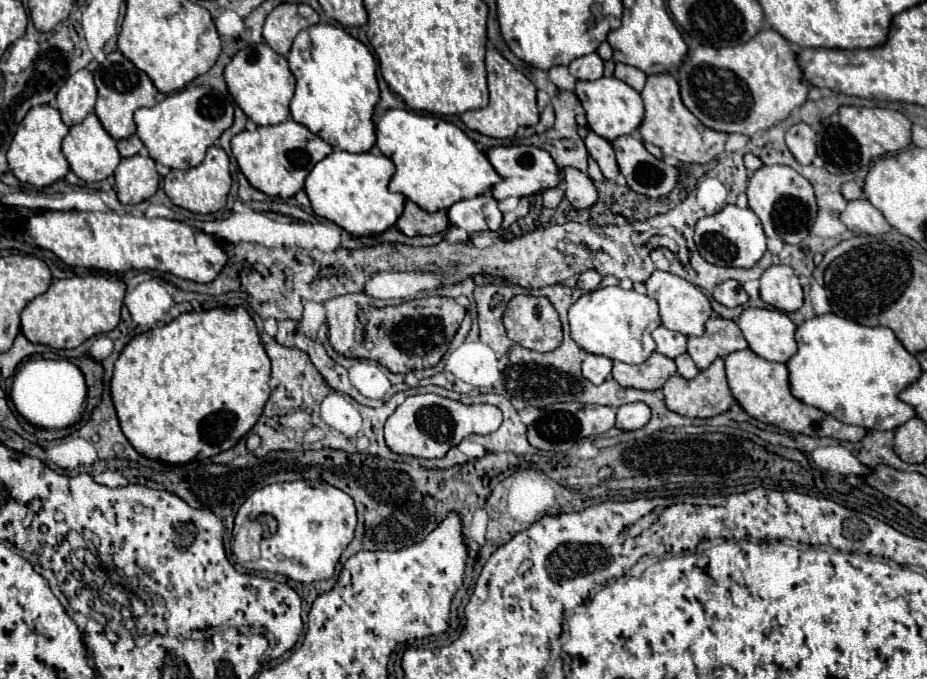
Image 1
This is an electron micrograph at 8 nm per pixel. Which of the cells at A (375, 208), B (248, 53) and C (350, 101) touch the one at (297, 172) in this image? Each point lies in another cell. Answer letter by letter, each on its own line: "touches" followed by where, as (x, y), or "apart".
A: touches (312, 167)
B: touches (273, 124)
C: touches (312, 132)

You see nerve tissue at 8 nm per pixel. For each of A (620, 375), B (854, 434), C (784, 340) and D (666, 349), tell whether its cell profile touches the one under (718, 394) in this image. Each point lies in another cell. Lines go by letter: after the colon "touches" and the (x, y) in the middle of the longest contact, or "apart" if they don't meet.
A: touches (667, 379)
B: touches (727, 381)
C: apart
D: apart

